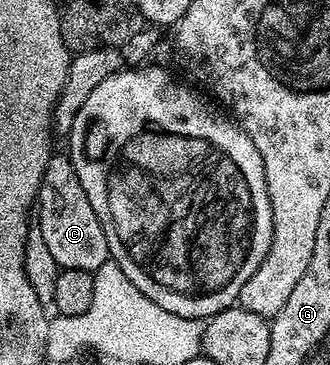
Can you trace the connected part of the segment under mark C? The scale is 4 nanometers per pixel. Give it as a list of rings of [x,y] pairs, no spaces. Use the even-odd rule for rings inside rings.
[[[50,154],[43,181],[37,190],[35,215],[36,211],[44,254],[46,251],[58,263],[58,268],[94,272],[99,269],[99,265],[110,262],[107,237],[99,217],[95,217],[95,209],[91,209],[91,201],[87,201],[87,193],[83,193],[83,185],[79,185],[79,176],[75,174],[68,154]]]

